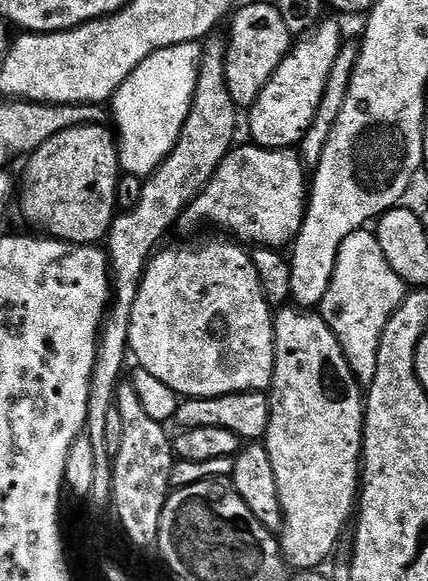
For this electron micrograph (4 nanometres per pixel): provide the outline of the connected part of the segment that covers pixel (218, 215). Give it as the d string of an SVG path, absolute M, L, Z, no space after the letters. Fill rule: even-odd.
M249 145L250 147L235 146L226 154L224 161L216 169L210 183L193 199L190 206L178 218L177 226L190 231L197 223L215 223L223 227L227 236L233 237L243 245L260 247L277 247L279 249L293 244L300 233L302 222L306 216L308 202L308 171L304 166L299 152L294 149L272 151L269 147Z

